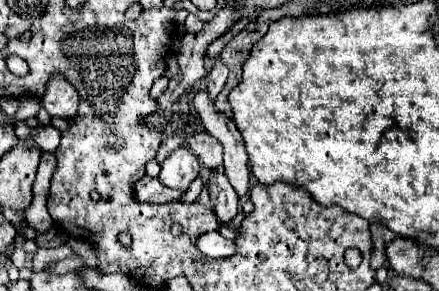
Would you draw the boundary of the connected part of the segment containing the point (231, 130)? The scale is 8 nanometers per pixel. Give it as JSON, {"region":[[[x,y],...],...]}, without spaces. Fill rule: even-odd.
{"region":[[[198,91],[194,95],[192,105],[202,119],[204,129],[222,143],[222,147],[224,147],[222,165],[226,167],[224,173],[226,173],[228,181],[232,183],[232,187],[236,189],[236,193],[242,197],[244,193],[248,193],[248,179],[250,179],[248,155],[246,155],[242,133],[238,131],[234,121],[230,121],[216,109],[208,91]]]}

